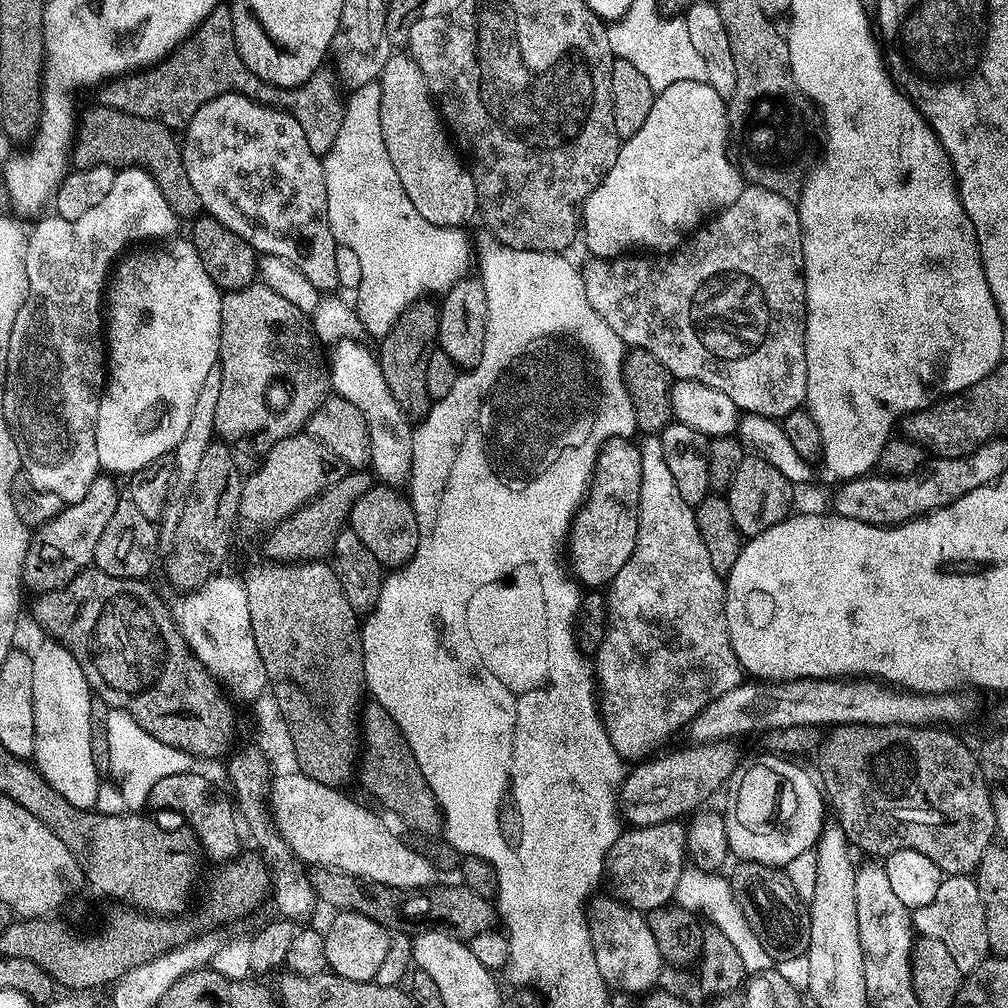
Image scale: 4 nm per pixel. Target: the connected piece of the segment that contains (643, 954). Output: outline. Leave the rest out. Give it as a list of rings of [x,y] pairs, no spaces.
[[[615,894],[600,895],[593,895],[587,901],[586,923],[590,942],[594,946],[594,962],[598,962],[598,970],[605,984],[615,991],[617,988],[620,992],[640,992],[639,994],[655,989],[662,961],[658,942],[654,942],[654,934],[650,934],[645,913],[624,903]]]

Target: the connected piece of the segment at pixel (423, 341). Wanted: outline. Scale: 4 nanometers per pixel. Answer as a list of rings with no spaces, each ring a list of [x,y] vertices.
[[[421,298],[412,303],[408,309],[398,318],[398,322],[394,322],[394,326],[388,331],[384,337],[379,341],[380,348],[378,347],[378,359],[382,366],[382,378],[386,378],[386,386],[390,386],[390,394],[394,394],[394,402],[398,402],[398,406],[402,406],[402,410],[407,412],[409,417],[420,418],[427,413],[430,407],[430,401],[428,398],[428,391],[426,390],[426,369],[428,363],[430,363],[430,354],[434,354],[438,351],[438,322],[440,321],[440,310],[439,307],[434,303],[431,304],[431,299]]]

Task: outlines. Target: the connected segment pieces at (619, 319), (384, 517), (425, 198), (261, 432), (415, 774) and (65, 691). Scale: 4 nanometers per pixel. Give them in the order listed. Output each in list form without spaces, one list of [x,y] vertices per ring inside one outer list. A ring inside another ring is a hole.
[[[746,186],[738,194],[738,198],[734,198],[734,202],[730,202],[730,206],[726,206],[723,212],[711,217],[707,223],[691,233],[691,235],[677,247],[675,252],[669,252],[667,254],[625,254],[619,258],[592,258],[589,259],[589,261],[588,265],[583,265],[582,275],[584,285],[586,286],[586,298],[590,302],[590,306],[594,306],[594,310],[598,310],[602,322],[606,322],[606,326],[610,326],[610,330],[614,330],[614,334],[618,334],[618,338],[622,338],[624,345],[632,350],[641,348],[650,354],[654,354],[654,358],[658,358],[658,362],[662,362],[662,366],[666,366],[666,370],[670,370],[676,380],[693,380],[706,386],[712,386],[714,390],[722,390],[722,394],[727,394],[727,396],[733,400],[734,406],[740,409],[741,413],[754,416],[782,418],[786,414],[793,412],[795,408],[801,407],[801,405],[807,401],[808,387],[806,386],[806,346],[804,345],[804,335],[806,334],[806,314],[808,311],[806,310],[806,286],[804,285],[804,255],[802,254],[800,214],[797,205],[793,203],[793,201],[786,199],[782,194],[774,194],[774,190]]]
[[[377,483],[366,490],[362,498],[358,498],[350,517],[350,527],[358,538],[362,538],[362,546],[366,546],[366,550],[370,550],[370,554],[374,554],[374,558],[378,558],[378,562],[388,570],[407,564],[418,550],[420,531],[412,502],[405,493],[403,496],[400,492],[403,491],[399,487]]]
[[[394,54],[388,59],[378,81],[382,90],[380,113],[386,154],[390,154],[390,162],[394,162],[394,171],[398,173],[398,182],[402,182],[402,190],[406,190],[406,198],[414,202],[414,210],[418,210],[426,222],[443,228],[463,229],[464,224],[472,219],[475,221],[478,216],[474,178],[457,149],[450,143],[449,133],[426,86],[426,78],[422,78],[422,70],[418,70],[418,62],[414,62],[411,55],[403,55]]]
[[[254,282],[242,290],[224,292],[222,302],[222,330],[220,331],[220,359],[218,367],[222,374],[222,390],[218,390],[218,406],[214,409],[216,436],[234,454],[234,462],[241,473],[248,474],[257,467],[276,442],[299,433],[307,425],[308,418],[318,410],[322,401],[330,395],[330,376],[326,364],[320,361],[316,349],[318,340],[313,333],[309,317],[298,306],[286,302],[282,294],[274,294],[270,286]],[[281,376],[288,380],[288,405],[281,412],[275,412],[268,405],[268,383]]]
[[[368,702],[358,716],[358,780],[376,799],[381,800],[402,823],[416,834],[441,831],[442,817],[434,794],[418,770],[418,762],[410,750],[410,742],[398,730],[398,722],[386,714],[381,704]]]
[[[51,638],[37,646],[31,653],[34,666],[34,734],[36,735],[36,750],[34,767],[42,774],[42,778],[70,806],[75,808],[95,809],[98,798],[98,786],[102,783],[102,775],[94,768],[93,755],[90,750],[90,700],[93,691],[86,682],[86,674],[82,674],[82,666],[78,666],[78,658],[64,644],[57,644]]]

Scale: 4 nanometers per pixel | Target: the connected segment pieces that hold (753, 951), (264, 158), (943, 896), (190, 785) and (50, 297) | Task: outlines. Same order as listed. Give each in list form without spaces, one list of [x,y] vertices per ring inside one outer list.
[[[685,870],[678,880],[675,903],[681,908],[695,912],[707,923],[709,920],[712,923],[709,925],[715,931],[724,934],[727,941],[734,946],[734,950],[738,950],[739,956],[742,957],[745,973],[755,974],[769,971],[773,967],[774,961],[770,958],[770,954],[766,954],[766,946],[762,946],[762,942],[758,942],[758,934],[754,934],[750,922],[746,922],[746,914],[742,914],[742,906],[738,906],[738,902],[734,898],[731,883],[725,877],[723,880],[722,877],[723,875],[710,872]]]
[[[240,92],[216,96],[188,123],[182,136],[182,151],[186,178],[190,178],[190,186],[194,186],[194,194],[198,194],[201,209],[207,215],[234,230],[256,253],[290,262],[314,282],[321,294],[332,294],[340,288],[336,269],[338,241],[328,224],[324,165],[321,157],[310,150],[306,133],[289,112],[260,104]]]
[[[971,875],[944,876],[938,886],[938,894],[934,894],[934,902],[930,902],[921,908],[911,909],[913,929],[920,936],[934,938],[950,950],[950,958],[958,965],[961,974],[973,972],[982,961],[990,955],[988,947],[988,935],[986,934],[986,910],[982,906],[982,894],[978,894],[978,886]]]
[[[189,770],[182,774],[170,774],[170,778],[162,778],[154,786],[154,790],[150,790],[148,795],[148,808],[161,808],[164,812],[177,812],[180,816],[185,816],[187,827],[195,832],[200,840],[200,847],[205,853],[208,852],[216,860],[224,860],[223,862],[232,862],[237,859],[236,856],[240,852],[240,836],[242,840],[242,828],[238,823],[238,813],[234,807],[233,801],[227,795],[223,796],[202,773],[197,770]]]
[[[122,168],[117,171],[114,178],[114,186],[110,186],[110,194],[94,206],[94,210],[86,210],[82,218],[67,220],[55,214],[49,214],[45,220],[40,220],[33,226],[32,232],[27,233],[28,245],[26,246],[26,278],[28,279],[28,297],[23,306],[18,310],[18,318],[14,318],[14,330],[10,334],[10,346],[8,347],[8,379],[4,392],[4,408],[2,415],[6,418],[8,428],[12,432],[14,442],[18,446],[20,455],[20,467],[27,474],[29,482],[38,490],[46,490],[50,494],[58,494],[65,504],[73,504],[82,498],[86,498],[86,490],[101,475],[102,469],[98,460],[98,442],[96,441],[96,423],[98,422],[98,406],[104,396],[106,387],[106,285],[110,280],[110,273],[114,265],[125,255],[131,244],[139,240],[160,240],[163,236],[172,236],[176,232],[178,217],[172,208],[171,202],[166,198],[164,191],[155,177],[145,168]]]

